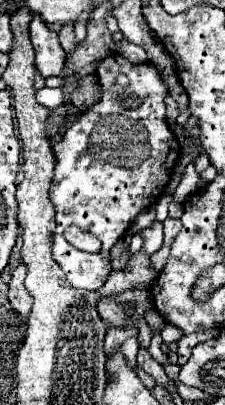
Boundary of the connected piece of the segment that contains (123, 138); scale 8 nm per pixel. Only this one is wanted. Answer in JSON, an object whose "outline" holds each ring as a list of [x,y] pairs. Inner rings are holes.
{"outline":[[[118,53],[108,55],[106,59],[100,61],[98,65],[98,81],[102,87],[102,97],[98,103],[94,103],[90,109],[86,109],[84,113],[80,113],[76,117],[76,121],[66,129],[64,137],[54,143],[54,153],[56,153],[56,169],[54,169],[54,181],[50,187],[52,193],[52,203],[56,207],[56,235],[54,235],[54,259],[58,261],[58,265],[62,267],[66,281],[72,287],[78,289],[100,289],[108,277],[110,269],[110,255],[108,251],[112,249],[112,245],[126,233],[126,229],[130,227],[130,223],[134,221],[134,217],[152,207],[156,203],[156,199],[162,195],[164,187],[170,181],[172,175],[172,167],[178,159],[180,153],[180,143],[176,141],[176,137],[172,135],[170,127],[166,125],[166,95],[168,95],[168,87],[162,81],[160,73],[154,69],[154,65],[150,63],[140,63],[140,65],[132,65],[128,59],[124,59]],[[118,75],[126,75],[128,77],[128,91],[124,99],[112,99],[110,95],[110,87],[112,83],[118,79]],[[128,99],[136,99],[140,105],[138,107],[124,107],[124,103]],[[76,225],[82,231],[88,231],[92,235],[96,235],[102,241],[102,249],[100,253],[86,253],[76,249],[74,245],[70,245],[64,239],[64,229]]]}

